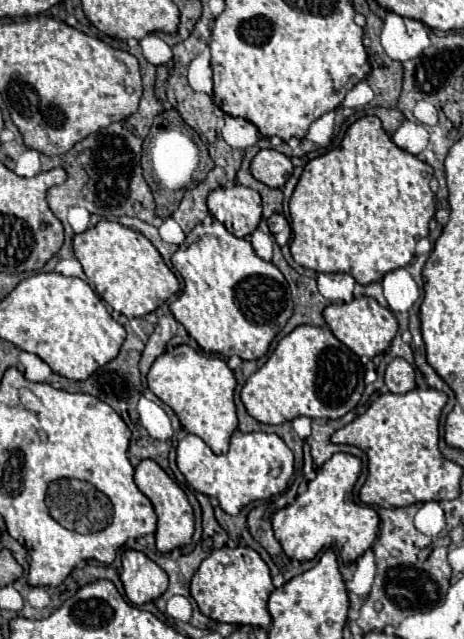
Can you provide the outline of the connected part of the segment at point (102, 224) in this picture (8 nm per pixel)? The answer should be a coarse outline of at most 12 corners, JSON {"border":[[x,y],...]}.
{"border":[[98,221],[74,235],[94,291],[128,319],[180,289],[142,233]]}

